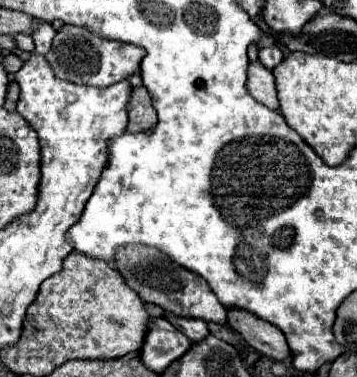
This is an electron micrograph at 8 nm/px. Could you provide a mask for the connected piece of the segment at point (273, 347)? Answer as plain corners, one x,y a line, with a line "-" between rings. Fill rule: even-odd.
228,309
228,325
238,331
250,347
276,361
284,361
290,355
284,333
278,331
276,325
260,319
254,313
242,309

